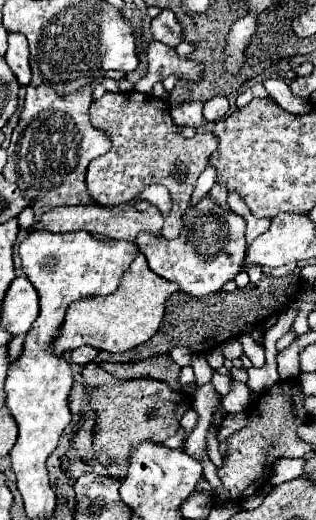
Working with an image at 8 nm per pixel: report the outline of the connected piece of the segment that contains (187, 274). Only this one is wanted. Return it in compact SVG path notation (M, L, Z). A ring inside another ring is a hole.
M208 196L200 200L196 208L186 210L184 230L178 238L154 238L150 234L140 234L136 238L138 248L144 252L148 266L158 276L176 282L182 292L192 296L206 296L222 290L222 286L232 280L242 270L242 260L246 252L246 222L234 212L226 212L216 206Z

